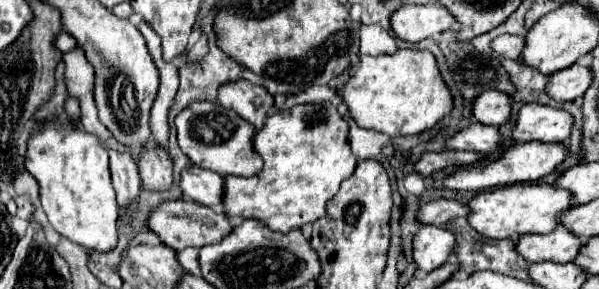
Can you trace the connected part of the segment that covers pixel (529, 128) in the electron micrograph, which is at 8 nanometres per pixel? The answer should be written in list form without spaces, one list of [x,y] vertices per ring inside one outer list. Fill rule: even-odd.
[[[528,103],[520,109],[514,127],[516,141],[566,141],[570,137],[574,117],[550,105]]]

